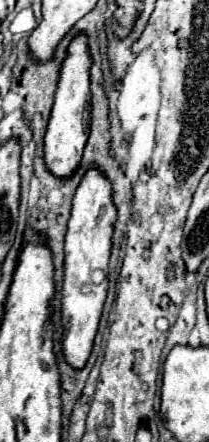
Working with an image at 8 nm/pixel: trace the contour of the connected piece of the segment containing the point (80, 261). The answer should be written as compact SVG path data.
M87 170L77 192L73 198L73 210L69 218L69 228L65 236L65 266L63 266L63 296L61 296L61 322L63 322L63 356L65 362L71 368L83 368L91 348L93 348L93 338L97 332L97 324L103 312L103 302L107 296L107 264L109 264L109 252L111 252L111 234L113 234L113 222L117 218L113 200L111 200L111 184L109 180L99 172L99 170Z

